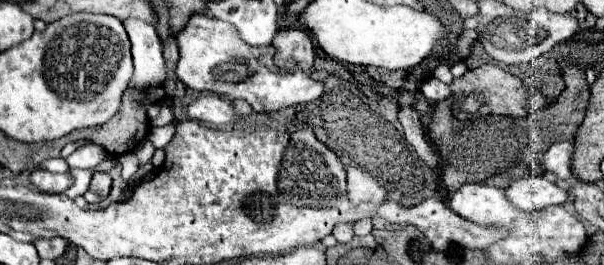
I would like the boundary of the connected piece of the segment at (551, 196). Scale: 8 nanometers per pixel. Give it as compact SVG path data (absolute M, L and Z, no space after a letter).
M543 176L515 180L505 194L517 208L527 212L537 212L553 204L565 204L569 200L569 194L563 188L547 182Z

